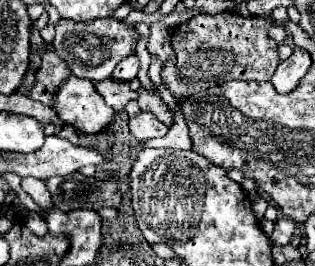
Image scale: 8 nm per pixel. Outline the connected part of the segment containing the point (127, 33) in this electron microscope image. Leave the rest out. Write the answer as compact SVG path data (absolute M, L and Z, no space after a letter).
M102 17L86 23L74 23L68 19L62 19L56 25L56 37L54 37L54 49L60 59L66 61L72 75L78 79L90 79L90 81L104 81L112 75L114 67L130 55L132 47L138 43L138 33L134 27L124 25L118 19Z

